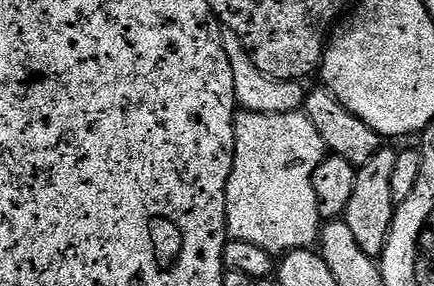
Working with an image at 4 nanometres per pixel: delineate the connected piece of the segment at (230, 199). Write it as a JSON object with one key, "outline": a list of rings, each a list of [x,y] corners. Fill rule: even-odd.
{"outline":[[[241,111],[233,118],[235,151],[229,182],[225,188],[225,224],[232,240],[255,243],[268,253],[284,255],[295,249],[316,246],[323,228],[319,203],[315,199],[313,176],[327,150],[315,123],[304,111],[291,113],[250,113]]]}

